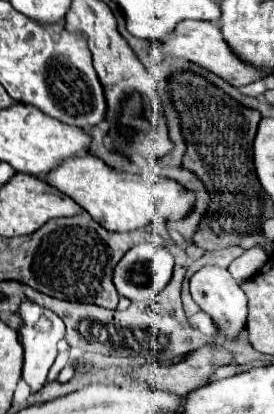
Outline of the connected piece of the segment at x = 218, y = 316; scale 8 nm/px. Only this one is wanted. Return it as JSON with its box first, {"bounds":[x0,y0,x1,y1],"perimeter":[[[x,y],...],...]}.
{"bounds":[190,266,248,340],"perimeter":[[[204,266],[202,270],[198,270],[190,278],[190,294],[192,294],[194,302],[218,324],[220,334],[224,338],[228,338],[228,340],[240,338],[240,334],[244,332],[246,322],[248,322],[248,298],[226,268]]]}

